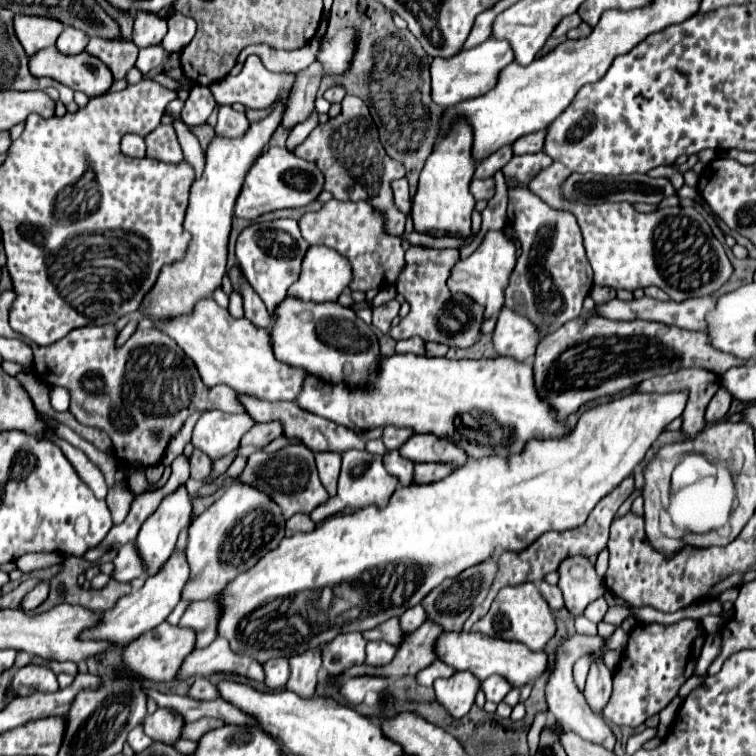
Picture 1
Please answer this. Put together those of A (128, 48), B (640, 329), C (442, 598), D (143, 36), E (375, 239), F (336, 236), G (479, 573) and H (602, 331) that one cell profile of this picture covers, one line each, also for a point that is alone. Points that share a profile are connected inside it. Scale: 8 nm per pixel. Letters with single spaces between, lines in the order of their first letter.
A
B H
C G
D
E F

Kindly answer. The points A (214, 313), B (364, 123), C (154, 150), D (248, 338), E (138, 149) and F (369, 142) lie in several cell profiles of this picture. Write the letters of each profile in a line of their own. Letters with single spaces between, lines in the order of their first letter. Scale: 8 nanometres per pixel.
A D
B F
C
E

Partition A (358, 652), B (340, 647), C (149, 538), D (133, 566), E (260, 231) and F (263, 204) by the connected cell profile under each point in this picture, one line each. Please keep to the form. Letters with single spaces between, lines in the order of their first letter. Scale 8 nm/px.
A B
C
D
E
F

